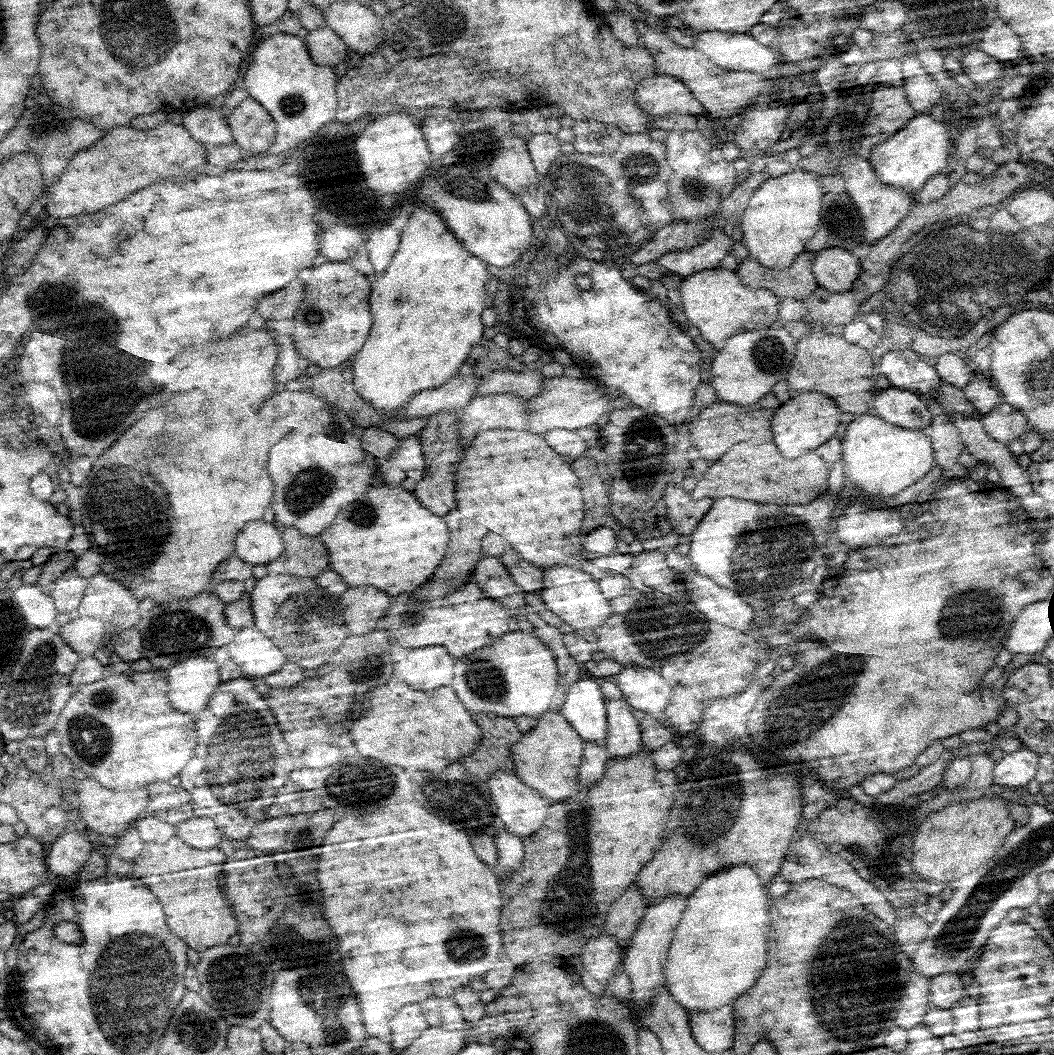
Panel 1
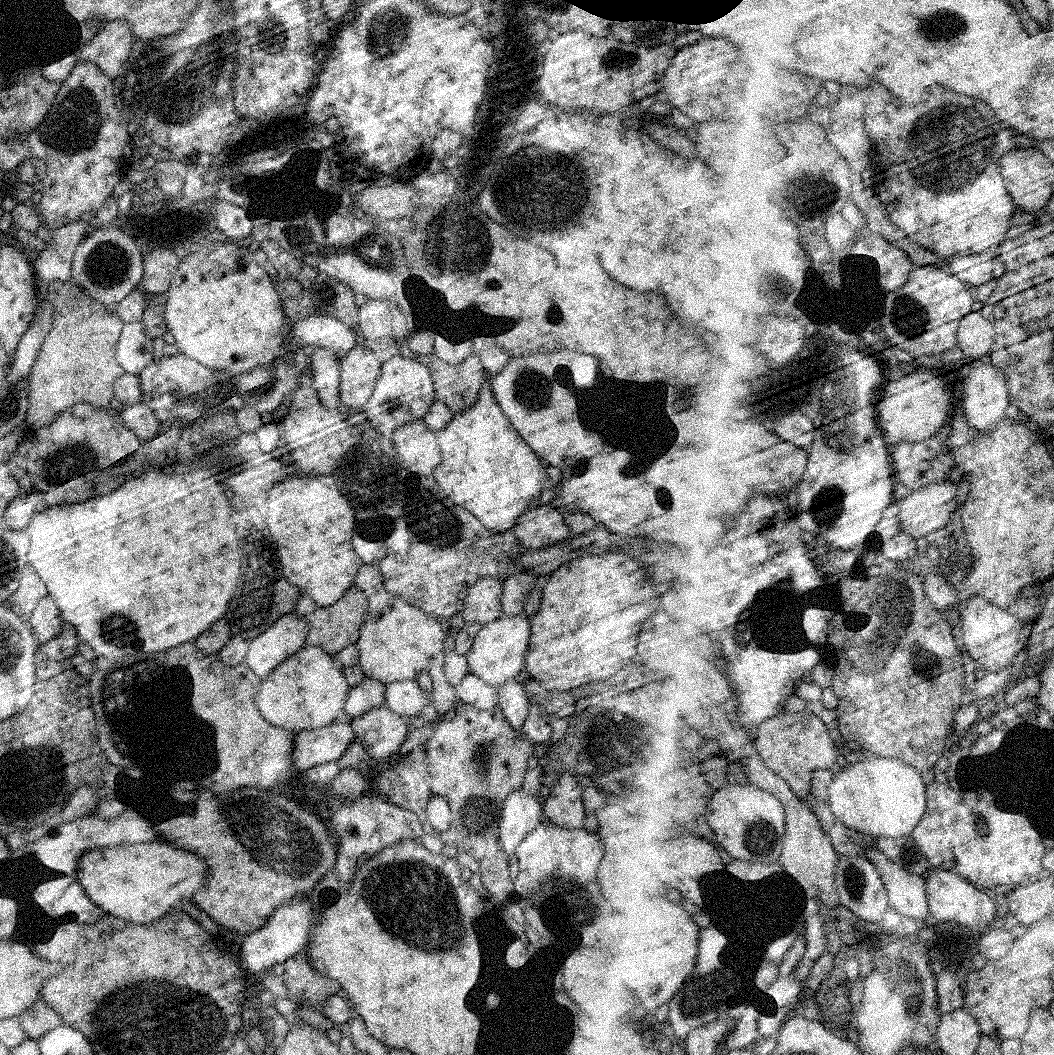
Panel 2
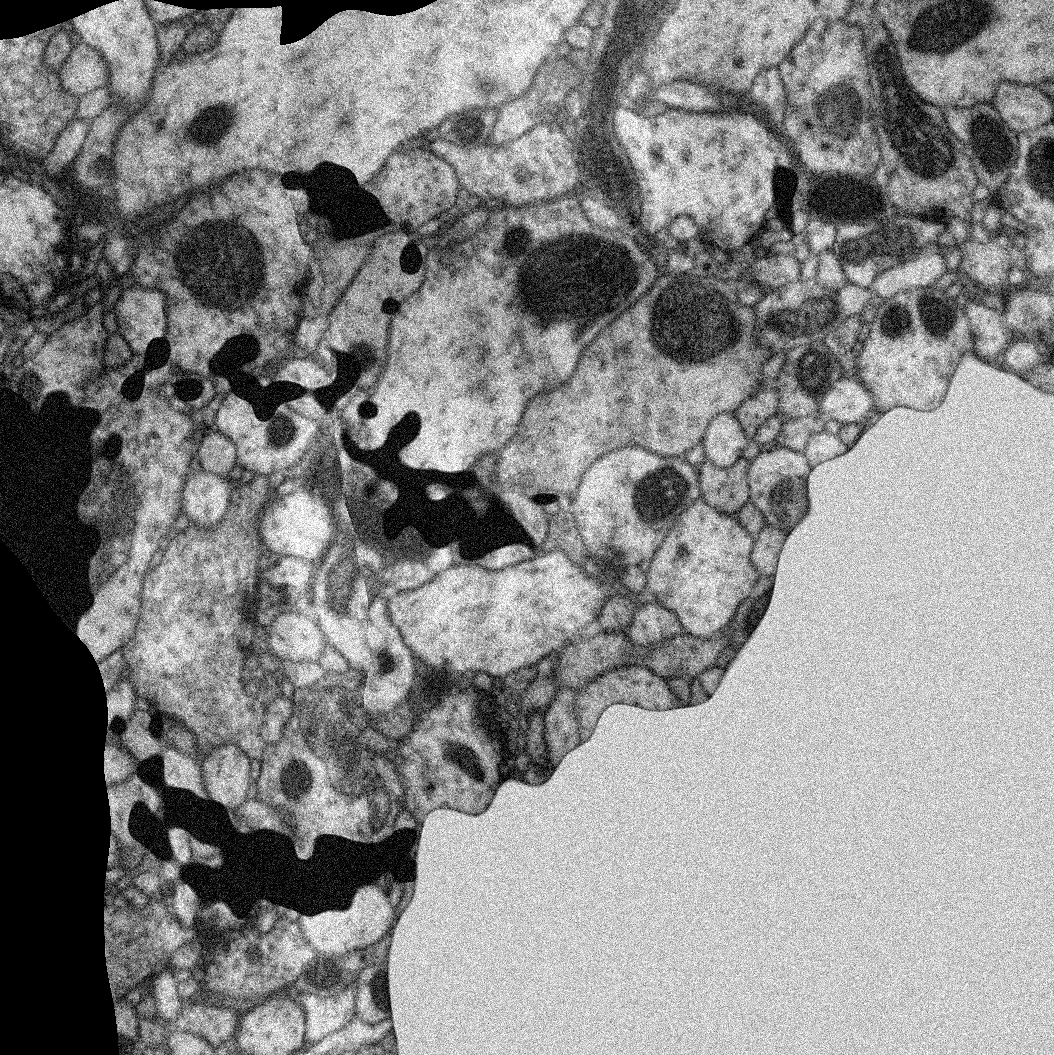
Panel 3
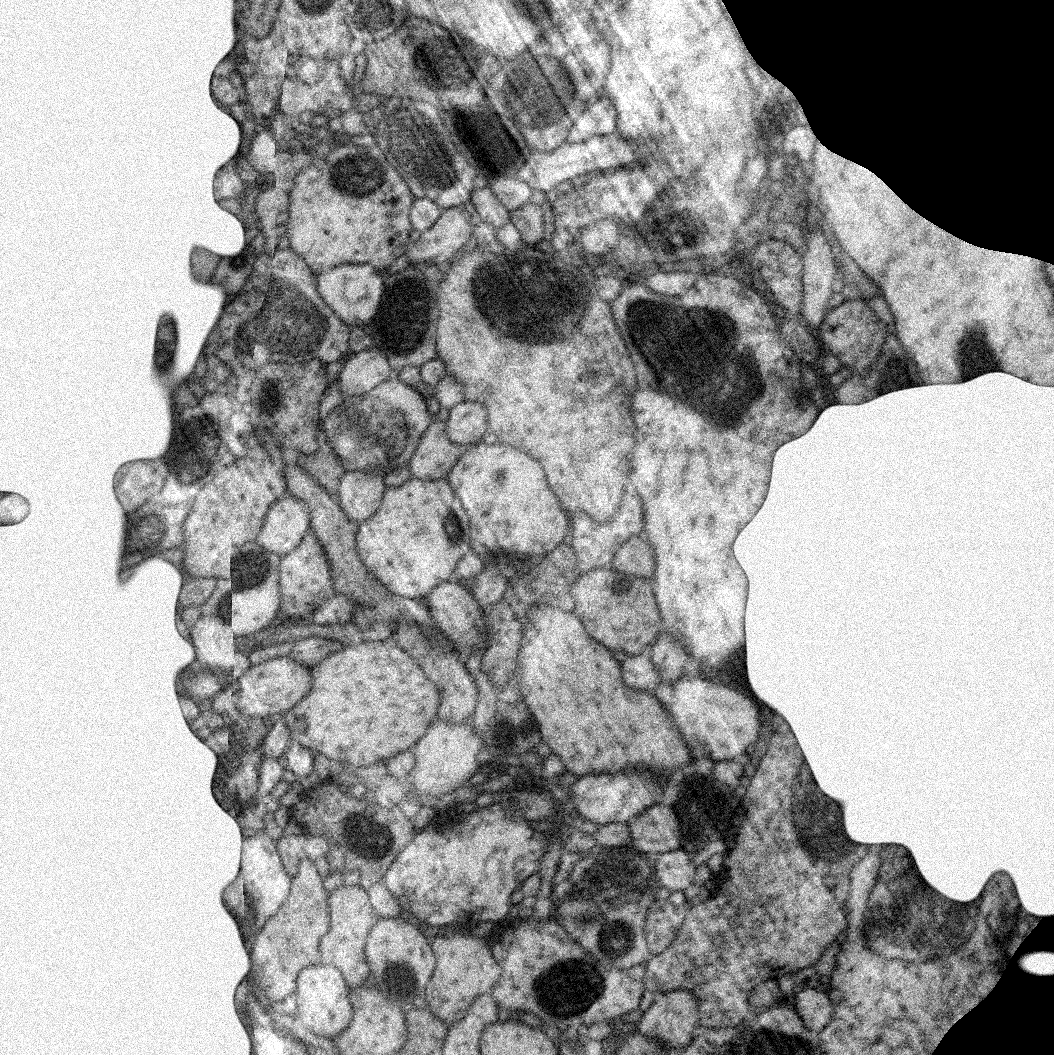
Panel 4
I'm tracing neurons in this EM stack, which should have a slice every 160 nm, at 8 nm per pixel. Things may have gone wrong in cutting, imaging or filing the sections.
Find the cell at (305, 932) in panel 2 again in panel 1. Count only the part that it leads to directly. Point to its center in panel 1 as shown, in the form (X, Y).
(806, 858)

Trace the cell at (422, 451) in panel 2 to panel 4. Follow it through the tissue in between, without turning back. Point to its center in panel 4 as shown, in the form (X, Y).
(361, 496)

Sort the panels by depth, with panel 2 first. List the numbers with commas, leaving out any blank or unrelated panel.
2, 3, 1, 4

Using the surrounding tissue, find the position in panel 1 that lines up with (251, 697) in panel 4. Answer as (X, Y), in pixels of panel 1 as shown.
(600, 626)

